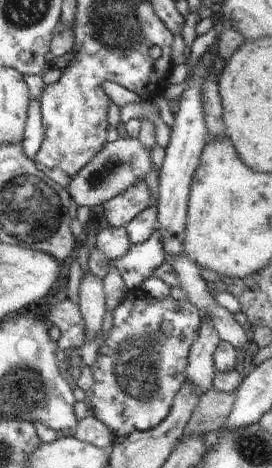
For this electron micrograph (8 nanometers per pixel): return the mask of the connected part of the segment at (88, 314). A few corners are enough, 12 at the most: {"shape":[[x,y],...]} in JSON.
{"shape":[[83,273],[77,304],[85,343],[101,331],[107,311],[103,280]]}

